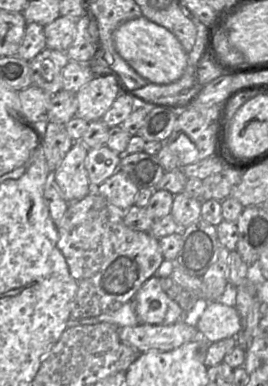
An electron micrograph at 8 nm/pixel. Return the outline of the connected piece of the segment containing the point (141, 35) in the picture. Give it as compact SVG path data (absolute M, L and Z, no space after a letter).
M141 16L126 21L113 33L117 53L143 78L154 84L177 81L187 67L188 53L177 37L165 27Z

